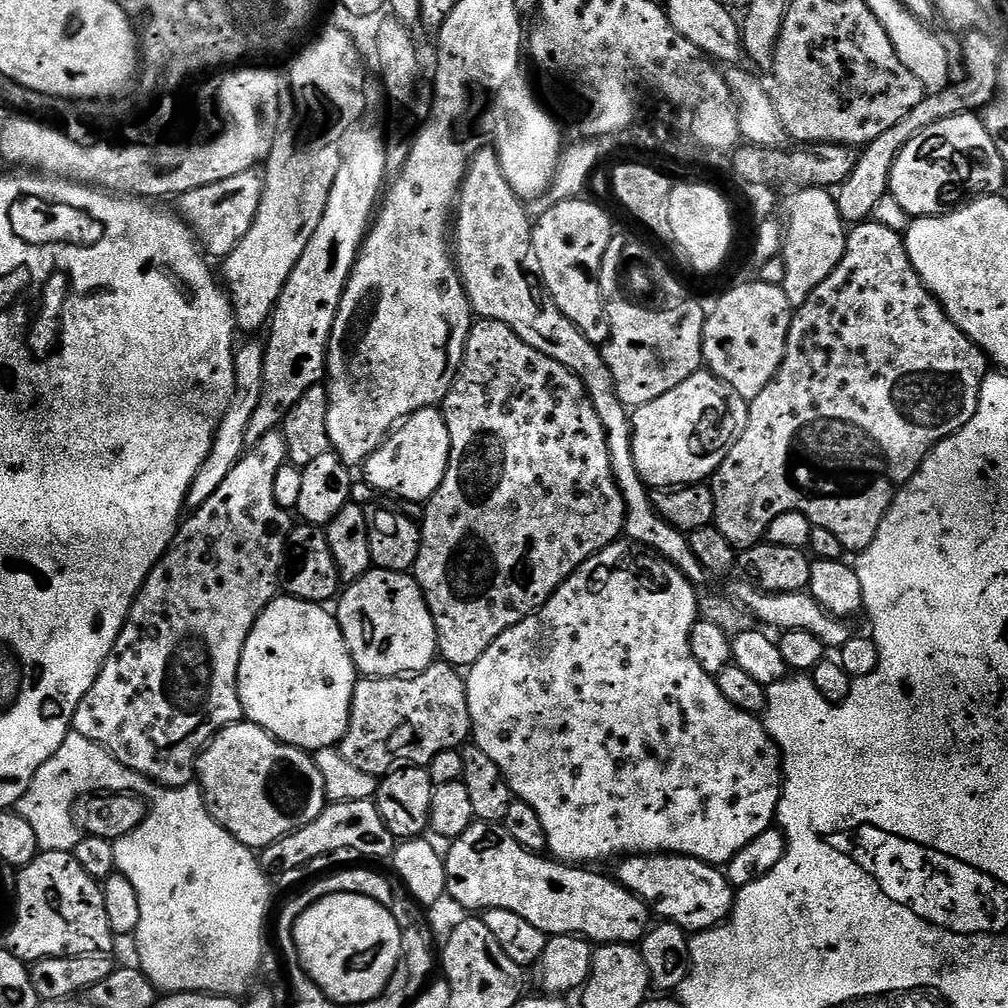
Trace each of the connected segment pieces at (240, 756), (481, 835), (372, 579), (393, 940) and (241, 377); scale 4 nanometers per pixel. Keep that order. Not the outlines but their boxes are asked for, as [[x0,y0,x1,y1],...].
[[195,722,326,850],[444,822,650,946],[334,567,437,678],[294,890,402,1005],[187,338,266,510]]

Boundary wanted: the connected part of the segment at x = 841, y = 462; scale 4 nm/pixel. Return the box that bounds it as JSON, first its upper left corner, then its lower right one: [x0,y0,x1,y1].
[710,222,990,554]

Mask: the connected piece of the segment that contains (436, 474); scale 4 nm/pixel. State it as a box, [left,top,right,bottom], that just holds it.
[362,406,450,502]

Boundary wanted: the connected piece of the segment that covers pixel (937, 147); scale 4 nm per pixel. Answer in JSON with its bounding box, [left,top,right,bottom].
[888,112,1006,218]

